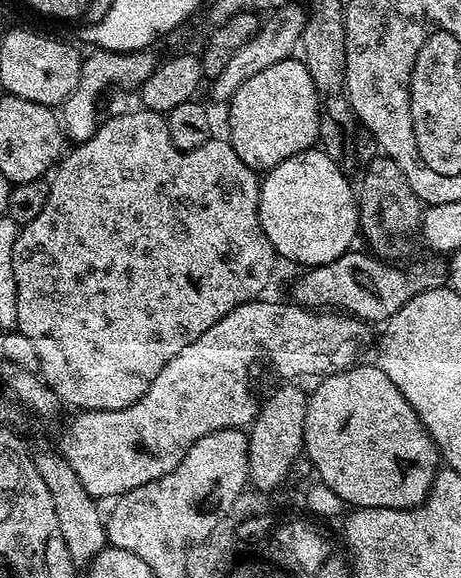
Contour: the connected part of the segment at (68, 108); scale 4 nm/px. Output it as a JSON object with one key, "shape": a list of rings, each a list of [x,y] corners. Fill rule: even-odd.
{"shape":[[[149,48],[132,52],[94,49],[93,54],[84,55],[79,84],[75,84],[75,92],[67,96],[67,100],[59,110],[63,133],[70,143],[86,142],[95,133],[99,125],[97,105],[112,86],[122,86],[125,90],[136,91],[145,83],[147,76],[155,72],[159,61],[158,55],[153,55],[153,52]]]}

